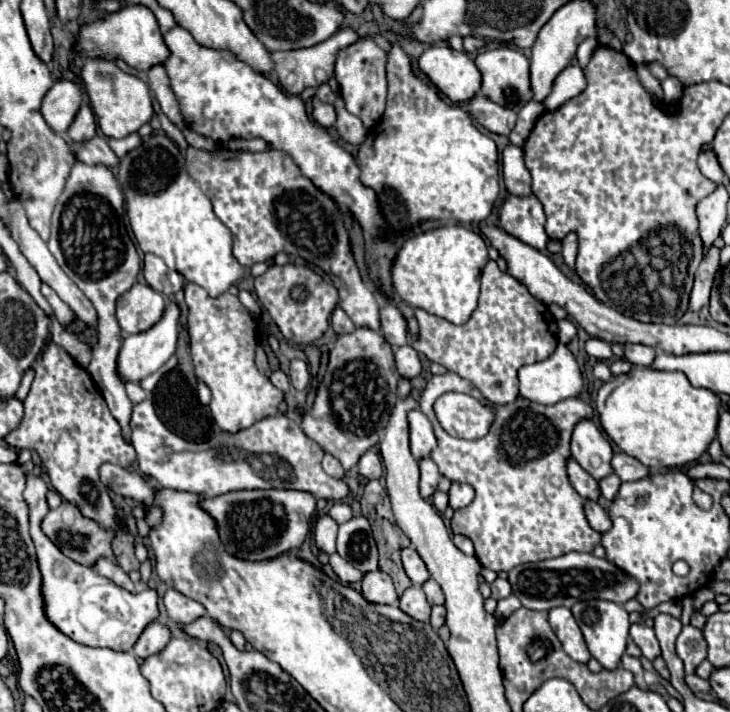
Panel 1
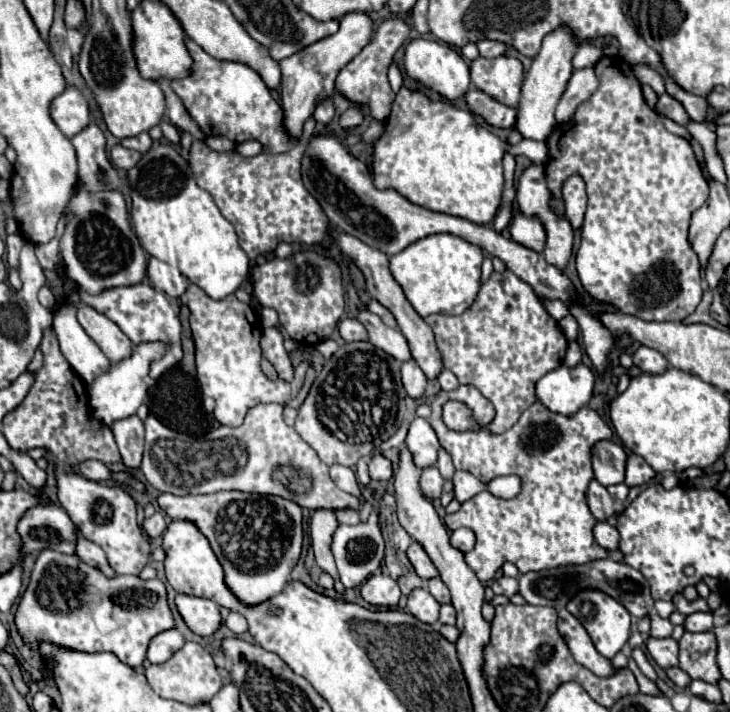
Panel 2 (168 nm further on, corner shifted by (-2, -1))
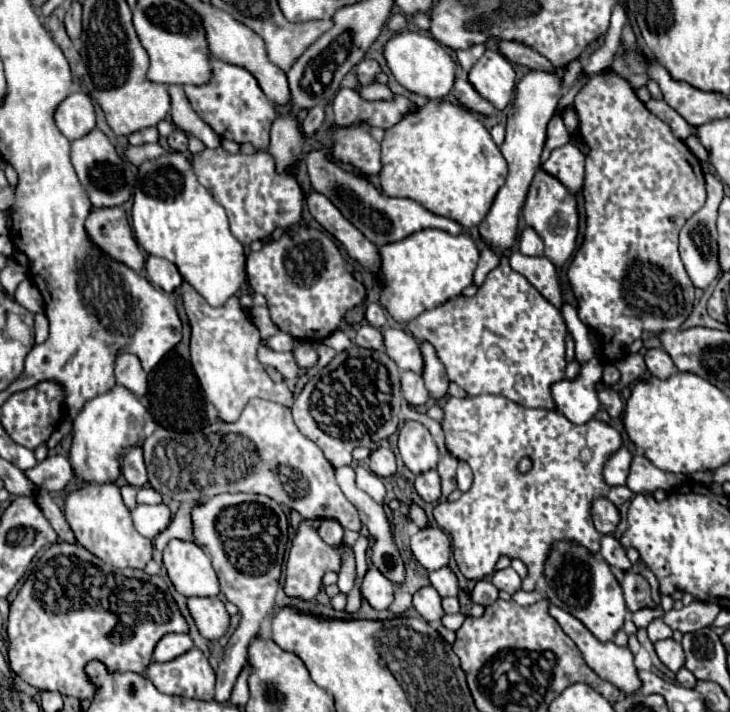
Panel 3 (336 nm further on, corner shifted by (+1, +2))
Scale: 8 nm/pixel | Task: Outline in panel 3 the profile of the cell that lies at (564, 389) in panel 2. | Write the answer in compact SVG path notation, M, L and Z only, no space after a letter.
M595 356L581 366L581 372L575 380L559 380L551 384L551 396L555 408L567 416L573 424L585 424L599 410L597 398L597 382L601 382L603 364L601 358Z

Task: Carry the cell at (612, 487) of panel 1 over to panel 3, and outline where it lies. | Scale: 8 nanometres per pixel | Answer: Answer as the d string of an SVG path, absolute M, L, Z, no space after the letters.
M613 486L607 494L607 498L615 504L615 506L621 506L625 500L629 500L633 496L633 492L627 488L627 486Z

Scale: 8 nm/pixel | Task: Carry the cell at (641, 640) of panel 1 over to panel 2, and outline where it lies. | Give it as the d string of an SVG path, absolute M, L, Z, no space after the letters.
M650 637L646 641L646 647L648 647L650 655L654 657L654 661L662 669L678 665L678 643L672 637L666 637L666 639L654 639L654 637Z

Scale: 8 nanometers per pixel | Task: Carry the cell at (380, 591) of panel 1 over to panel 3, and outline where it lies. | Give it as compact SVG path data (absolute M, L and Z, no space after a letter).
M371 566L361 582L361 596L375 610L385 610L393 602L393 584L375 566Z

